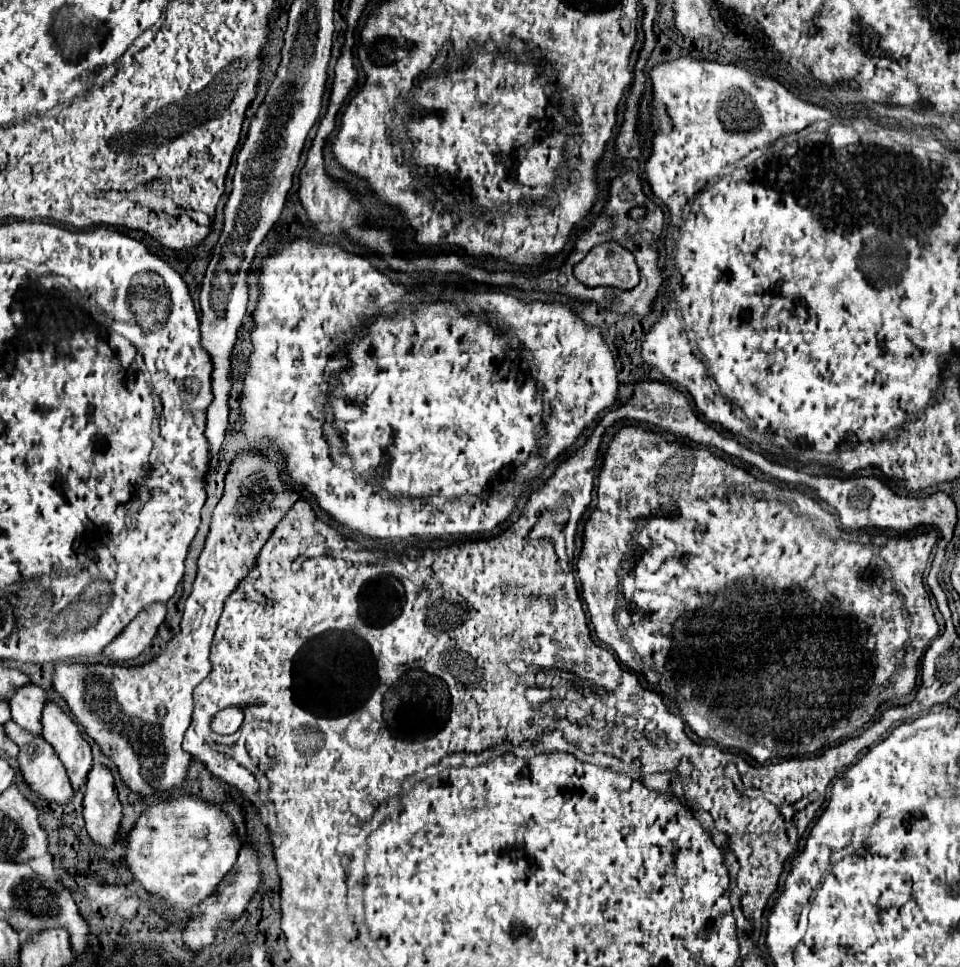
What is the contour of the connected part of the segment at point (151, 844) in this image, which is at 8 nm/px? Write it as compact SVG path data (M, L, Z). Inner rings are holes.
M169 796L165 800L155 802L135 822L135 828L129 834L127 866L133 872L135 880L147 892L159 894L169 902L173 902L177 908L191 912L195 910L197 902L207 898L221 882L221 878L233 868L239 850L241 850L241 840L233 824L227 820L225 812L203 800L197 800L195 796Z

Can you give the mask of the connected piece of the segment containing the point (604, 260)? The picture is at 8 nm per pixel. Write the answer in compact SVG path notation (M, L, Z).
M609 240L609 242L603 242L599 246L595 246L587 258L584 258L573 269L574 276L583 284L589 287L596 286L611 286L621 289L631 289L639 283L639 268L635 264L635 258L633 254L623 248L621 244Z

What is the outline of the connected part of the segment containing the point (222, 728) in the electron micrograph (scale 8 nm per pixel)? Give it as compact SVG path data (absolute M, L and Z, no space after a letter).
M229 706L219 711L211 721L211 730L222 735L230 735L239 730L243 724L245 710L241 706Z

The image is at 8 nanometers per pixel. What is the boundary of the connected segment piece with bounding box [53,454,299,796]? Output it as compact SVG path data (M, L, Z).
M259 454L237 456L225 476L225 494L221 502L215 506L211 532L199 556L199 572L193 582L193 592L185 602L181 634L169 642L167 650L159 658L155 658L153 662L147 662L141 668L127 668L127 666L113 666L113 664L57 664L55 666L53 690L67 702L73 718L77 720L79 726L83 726L85 734L93 738L93 742L101 748L101 752L115 764L123 784L131 792L141 796L151 796L151 794L171 794L183 788L191 766L191 754L187 754L181 748L183 734L189 728L191 714L193 714L191 692L201 682L201 678L207 678L211 672L209 644L213 640L215 626L223 610L223 600L235 590L239 580L247 576L247 570L253 566L261 546L265 544L265 538L269 538L269 534L273 532L273 526L287 514L289 506L293 506L297 498L299 496L287 488L285 474L281 474L279 464L269 462Z

